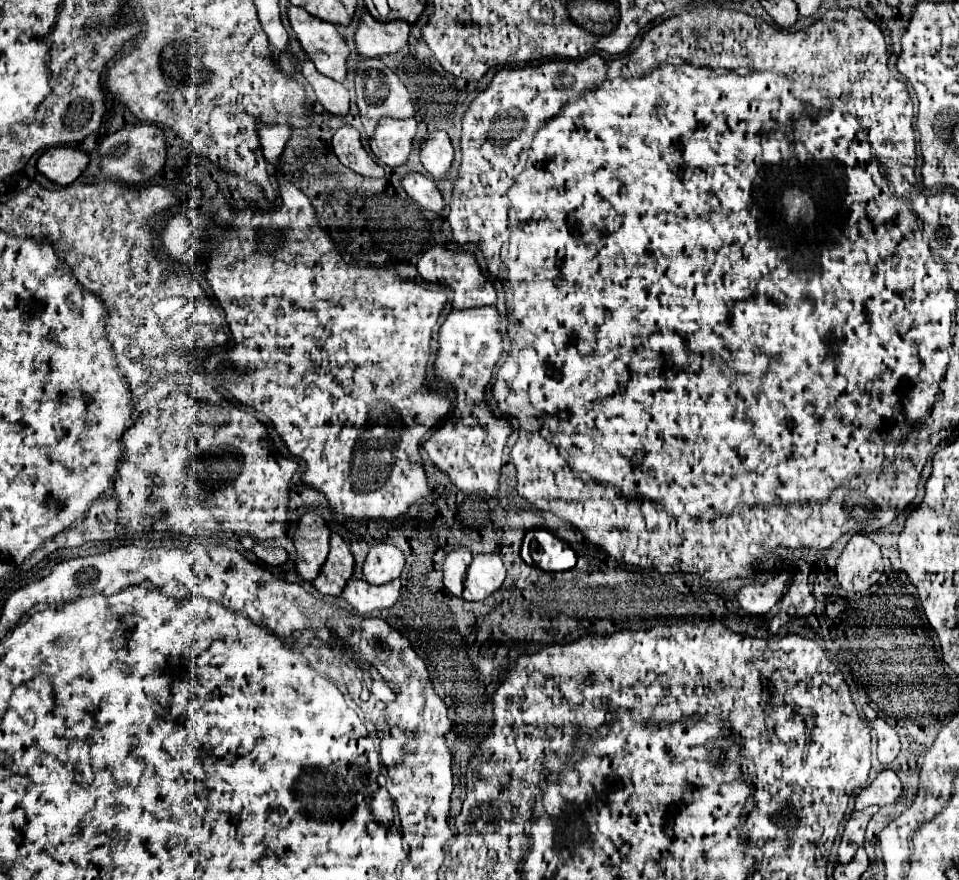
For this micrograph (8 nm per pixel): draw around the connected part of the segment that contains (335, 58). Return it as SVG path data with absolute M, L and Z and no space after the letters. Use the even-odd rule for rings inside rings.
M290 7L288 19L316 69L338 83L346 81L350 49L338 29L332 23L314 19L300 7Z

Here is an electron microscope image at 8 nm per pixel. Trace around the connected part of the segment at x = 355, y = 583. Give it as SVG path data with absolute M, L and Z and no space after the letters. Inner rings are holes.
M350 579L342 597L360 613L366 615L376 609L390 609L400 597L400 579L386 585L370 585L364 579Z

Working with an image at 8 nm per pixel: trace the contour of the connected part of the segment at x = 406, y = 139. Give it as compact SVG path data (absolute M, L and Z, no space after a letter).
M380 119L370 143L374 157L392 169L402 167L412 151L416 137L414 119Z

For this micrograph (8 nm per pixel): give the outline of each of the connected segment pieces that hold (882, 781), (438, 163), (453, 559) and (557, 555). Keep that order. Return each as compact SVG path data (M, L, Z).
M892 769L882 771L866 789L862 789L856 797L856 809L866 809L870 805L870 799L874 799L874 805L890 805L894 803L902 793L902 783L898 775Z
M436 131L428 135L428 139L420 149L420 161L436 181L442 181L448 177L454 161L454 149L450 145L446 131Z
M458 549L458 551L452 551L442 565L444 585L456 597L462 597L462 583L466 579L470 559L472 559L472 553L468 549Z
M546 529L528 531L522 543L522 559L542 571L568 571L576 565L574 549Z

